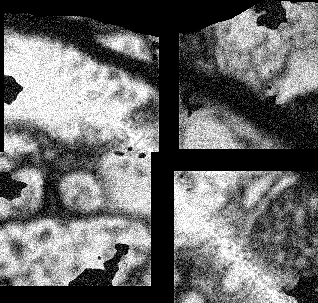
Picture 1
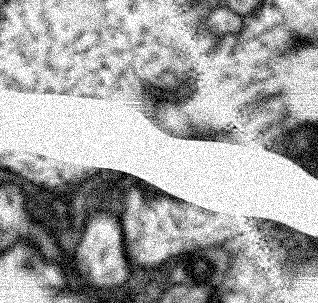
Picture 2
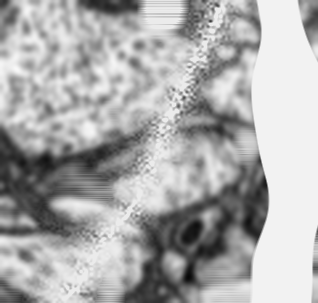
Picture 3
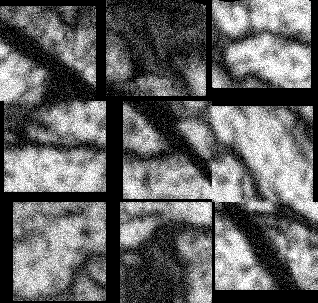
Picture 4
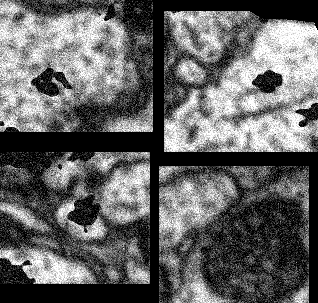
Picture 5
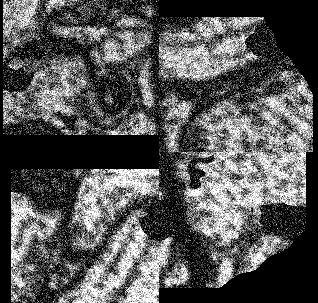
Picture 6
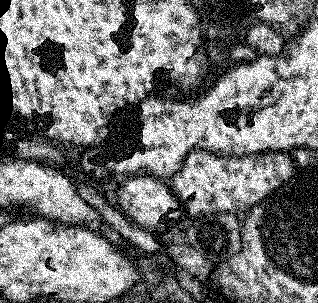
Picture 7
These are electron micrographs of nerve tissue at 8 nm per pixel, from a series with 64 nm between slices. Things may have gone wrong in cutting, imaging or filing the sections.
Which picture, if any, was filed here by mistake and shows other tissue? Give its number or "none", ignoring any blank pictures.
none

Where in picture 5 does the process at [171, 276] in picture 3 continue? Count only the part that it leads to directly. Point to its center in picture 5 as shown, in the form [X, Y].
[138, 276]

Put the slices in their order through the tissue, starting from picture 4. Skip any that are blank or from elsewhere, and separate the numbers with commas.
4, 6, 7, 5, 2, 3, 1

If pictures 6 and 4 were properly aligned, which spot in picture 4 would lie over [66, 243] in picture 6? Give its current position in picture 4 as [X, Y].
[38, 123]

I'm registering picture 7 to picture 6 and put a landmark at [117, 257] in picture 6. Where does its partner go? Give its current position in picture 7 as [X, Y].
[279, 138]

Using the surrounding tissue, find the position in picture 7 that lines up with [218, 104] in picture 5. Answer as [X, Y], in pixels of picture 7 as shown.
[289, 81]

